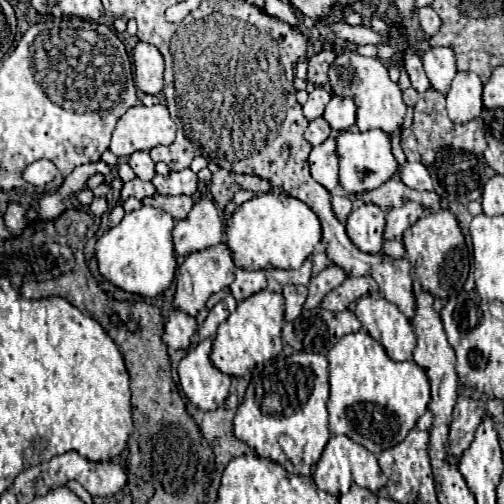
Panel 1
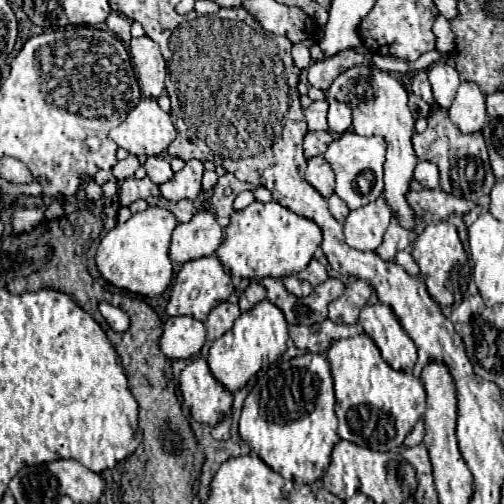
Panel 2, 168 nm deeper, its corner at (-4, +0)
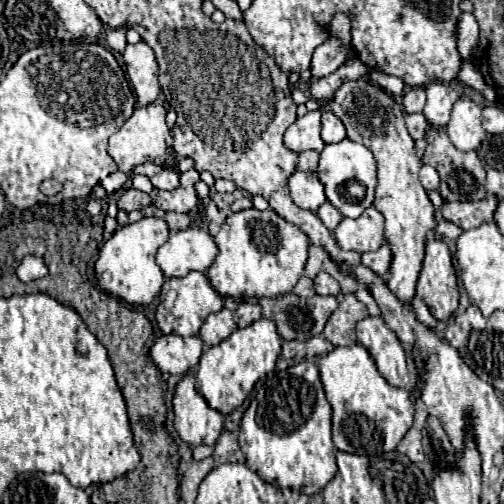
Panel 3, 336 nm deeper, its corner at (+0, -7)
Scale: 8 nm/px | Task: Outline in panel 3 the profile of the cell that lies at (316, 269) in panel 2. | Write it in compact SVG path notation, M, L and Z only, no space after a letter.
M318 272L318 276L314 278L314 288L316 288L316 294L322 294L322 296L326 296L326 294L334 294L336 296L340 292L338 282L326 272Z

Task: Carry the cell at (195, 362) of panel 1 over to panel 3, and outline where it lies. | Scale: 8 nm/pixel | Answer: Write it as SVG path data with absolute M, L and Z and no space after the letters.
M186 374L174 392L174 426L184 442L214 444L224 426L224 414L210 408L198 392L194 374Z

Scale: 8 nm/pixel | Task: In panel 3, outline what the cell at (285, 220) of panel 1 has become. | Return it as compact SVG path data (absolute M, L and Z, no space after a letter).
M248 208L242 212L228 214L220 232L214 236L214 242L220 254L216 256L214 264L208 268L208 278L220 296L234 296L234 298L240 298L242 302L260 298L260 296L282 296L286 292L292 292L298 278L304 274L304 264L306 264L308 246L310 246L310 238L300 228L296 228L294 224L288 224L270 208L264 212L256 208Z

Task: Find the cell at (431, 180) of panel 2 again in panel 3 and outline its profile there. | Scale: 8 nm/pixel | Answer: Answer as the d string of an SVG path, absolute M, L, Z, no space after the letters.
M422 166L420 168L420 184L426 190L438 190L438 172L432 166Z

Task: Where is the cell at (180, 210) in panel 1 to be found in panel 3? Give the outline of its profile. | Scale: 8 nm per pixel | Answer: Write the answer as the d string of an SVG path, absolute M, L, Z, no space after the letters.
M164 212L162 218L170 226L170 230L184 230L190 226L190 216L188 214L178 214L178 212Z

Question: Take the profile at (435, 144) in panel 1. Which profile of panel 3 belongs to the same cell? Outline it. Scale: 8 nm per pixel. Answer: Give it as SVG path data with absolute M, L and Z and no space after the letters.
M430 126L428 132L426 132L426 152L422 156L422 162L424 164L430 164L438 170L440 174L440 196L446 200L446 202L456 202L456 200L482 200L486 196L486 190L484 190L484 178L486 178L486 172L482 168L482 162L478 158L478 154L474 150L468 150L468 152L462 152L458 150L444 128L434 128Z

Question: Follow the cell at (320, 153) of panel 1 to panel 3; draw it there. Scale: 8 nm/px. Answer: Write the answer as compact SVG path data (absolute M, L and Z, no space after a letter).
M296 170L290 176L290 180L288 180L288 188L290 188L292 200L300 208L306 208L306 210L316 212L326 202L324 184L318 180L318 174L316 172Z

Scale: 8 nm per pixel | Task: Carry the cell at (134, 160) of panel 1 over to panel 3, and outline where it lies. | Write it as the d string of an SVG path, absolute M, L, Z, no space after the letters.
M164 168L164 170L160 170L158 174L154 174L154 176L150 178L150 182L152 182L154 188L158 188L158 190L174 190L176 184L178 184L178 178L180 178L180 174L178 174L178 176L176 176L176 174L178 174L178 172Z

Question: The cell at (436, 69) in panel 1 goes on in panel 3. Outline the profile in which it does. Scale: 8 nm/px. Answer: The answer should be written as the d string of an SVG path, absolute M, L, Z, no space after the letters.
M430 82L424 86L424 90L428 94L428 102L424 106L426 120L436 128L444 128L450 120L452 104L460 96L460 92L446 82Z

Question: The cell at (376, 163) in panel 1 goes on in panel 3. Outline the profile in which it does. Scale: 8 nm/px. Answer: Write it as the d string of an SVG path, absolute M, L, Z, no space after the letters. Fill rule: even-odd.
M348 138L336 144L326 144L320 152L320 166L318 166L318 178L326 188L326 198L332 206L336 206L342 216L346 218L358 218L368 206L374 202L374 190L376 190L376 160L372 152L364 144L356 144ZM362 186L364 196L360 200L346 200L346 188L352 194L352 188Z

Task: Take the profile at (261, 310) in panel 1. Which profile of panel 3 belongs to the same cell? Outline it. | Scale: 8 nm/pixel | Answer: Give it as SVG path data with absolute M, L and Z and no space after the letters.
M260 318L246 328L236 328L226 340L222 340L218 346L208 348L208 352L202 354L196 370L196 384L200 394L214 410L230 414L246 400L256 380L274 370L280 356L280 346L282 338L276 332L276 324L272 324L272 320L268 318Z

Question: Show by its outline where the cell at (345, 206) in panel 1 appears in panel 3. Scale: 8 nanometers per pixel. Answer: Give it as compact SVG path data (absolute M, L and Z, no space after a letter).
M324 202L324 204L318 208L318 216L320 216L320 220L324 222L324 226L326 226L328 230L334 230L334 228L340 224L340 220L344 218L330 202Z

